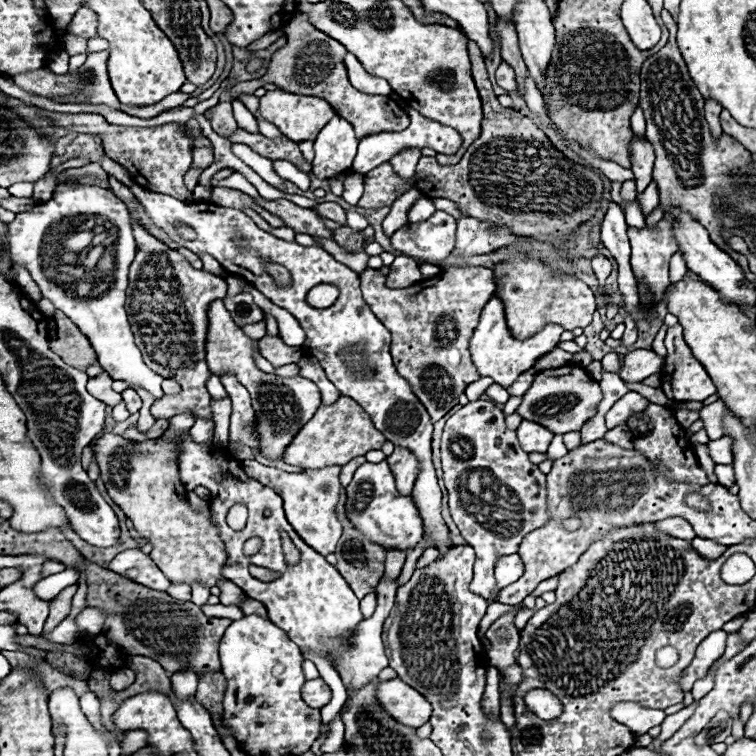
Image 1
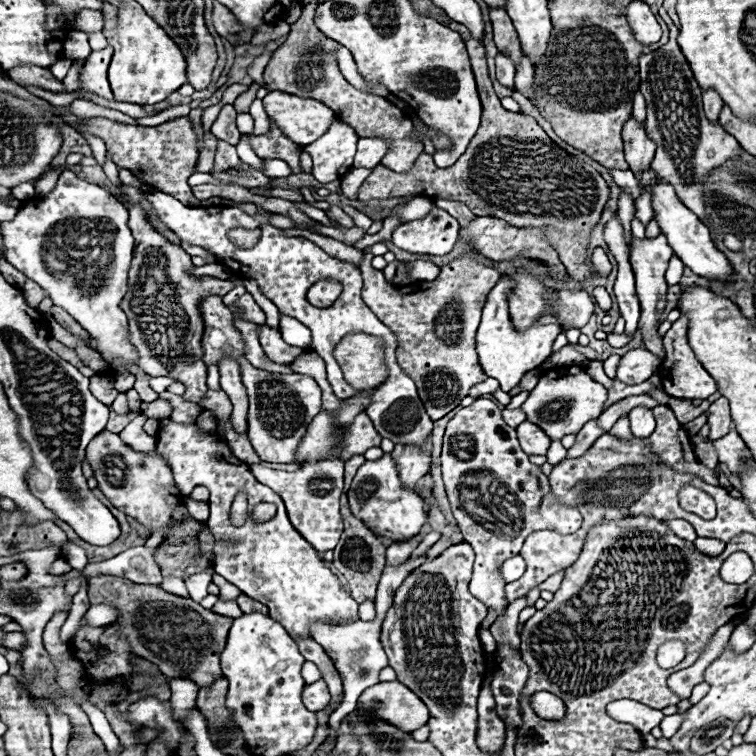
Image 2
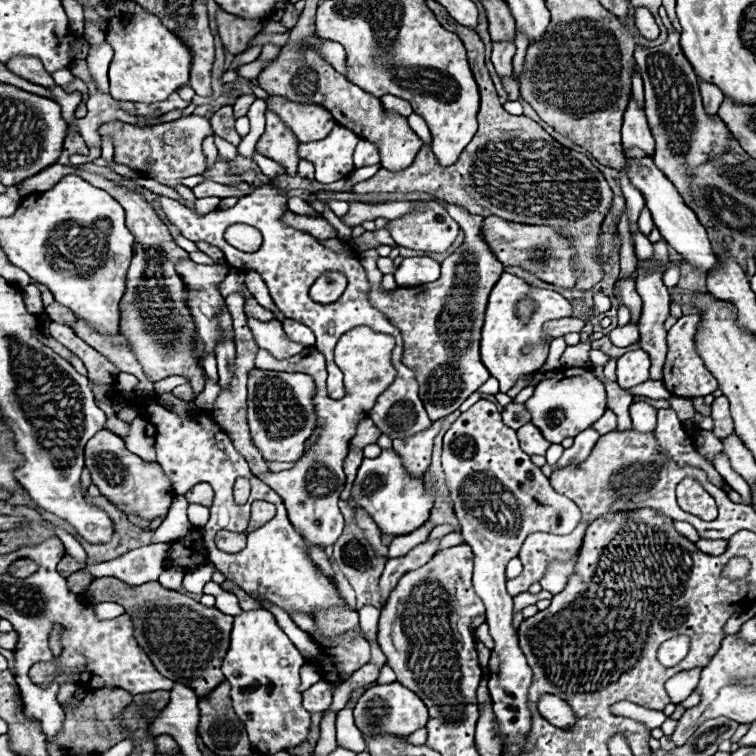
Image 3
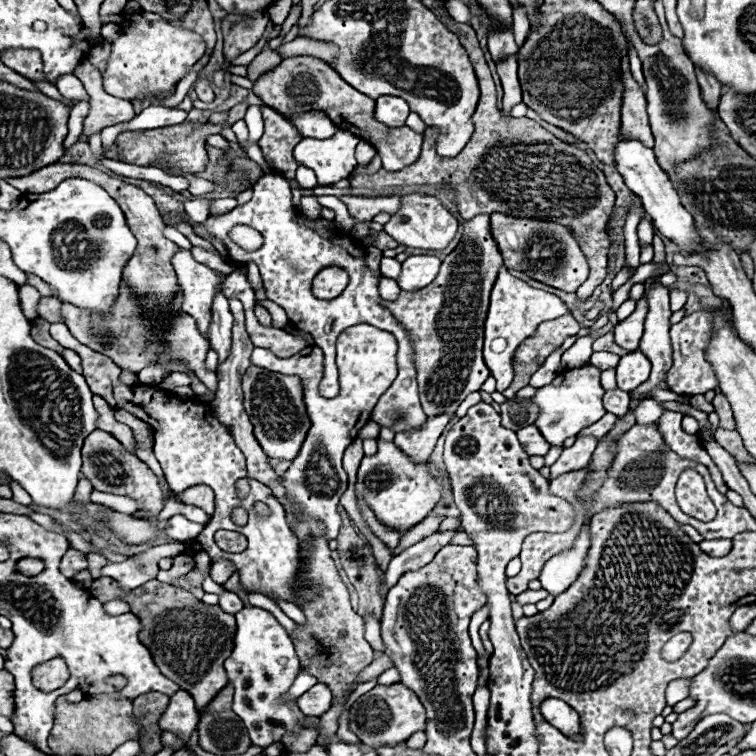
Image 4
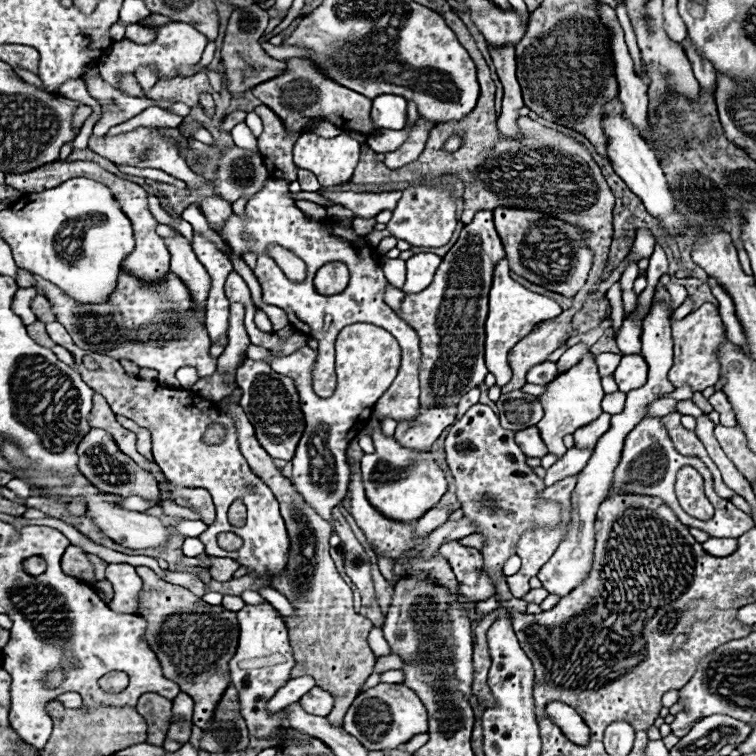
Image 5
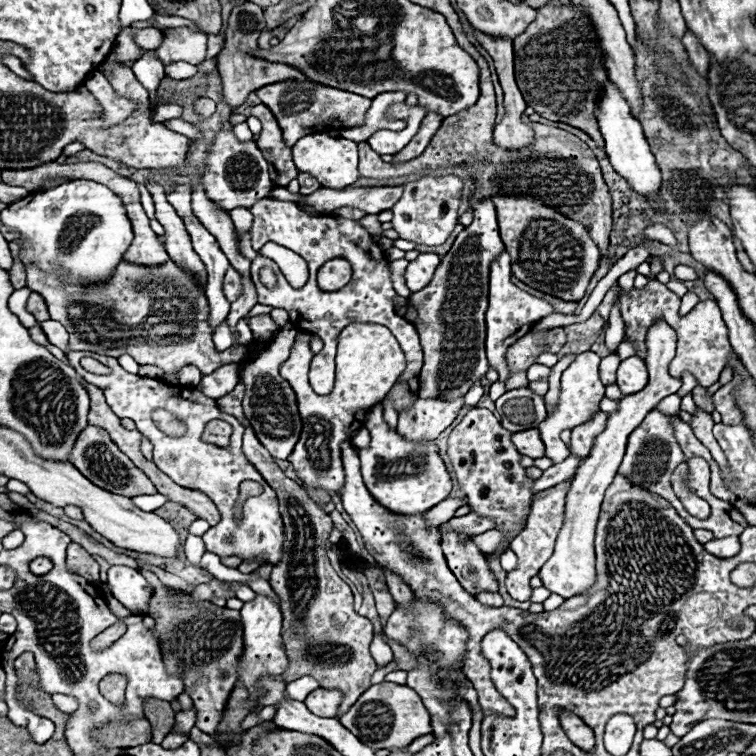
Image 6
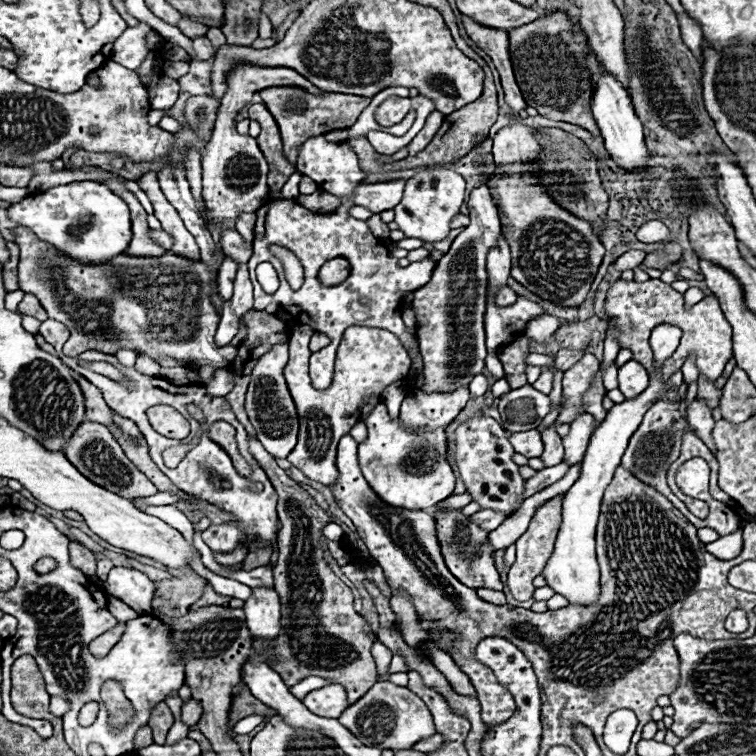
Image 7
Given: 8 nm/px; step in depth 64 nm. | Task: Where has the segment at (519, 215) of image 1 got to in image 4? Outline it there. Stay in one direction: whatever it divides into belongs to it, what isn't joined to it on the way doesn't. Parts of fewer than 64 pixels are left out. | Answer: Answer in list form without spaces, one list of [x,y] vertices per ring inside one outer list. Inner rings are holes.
[[[448,14],[446,28],[452,30],[460,38],[460,44],[468,50],[470,62],[474,64],[480,82],[482,96],[476,112],[472,114],[472,138],[456,158],[444,158],[436,152],[436,140],[440,130],[428,126],[424,132],[422,154],[414,164],[398,172],[388,172],[380,168],[374,174],[368,172],[368,166],[358,164],[350,176],[350,184],[356,188],[452,184],[458,190],[456,204],[464,220],[472,220],[472,216],[476,214],[504,212],[510,216],[538,216],[540,220],[556,220],[558,224],[570,226],[590,264],[588,280],[576,290],[578,304],[582,304],[592,296],[594,288],[600,286],[606,276],[606,258],[610,248],[606,226],[614,208],[614,192],[606,184],[602,170],[596,168],[596,164],[584,150],[562,142],[530,118],[504,118],[502,112],[496,108],[496,86],[484,54],[478,46],[476,32],[468,24],[456,22]]]

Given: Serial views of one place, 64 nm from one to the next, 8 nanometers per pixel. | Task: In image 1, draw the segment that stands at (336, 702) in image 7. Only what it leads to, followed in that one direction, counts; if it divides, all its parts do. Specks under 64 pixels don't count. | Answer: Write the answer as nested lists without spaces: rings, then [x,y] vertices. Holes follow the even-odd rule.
[[[322,678],[316,680],[306,680],[302,686],[302,700],[310,706],[310,708],[322,708],[330,702],[330,688],[326,686],[326,682]]]

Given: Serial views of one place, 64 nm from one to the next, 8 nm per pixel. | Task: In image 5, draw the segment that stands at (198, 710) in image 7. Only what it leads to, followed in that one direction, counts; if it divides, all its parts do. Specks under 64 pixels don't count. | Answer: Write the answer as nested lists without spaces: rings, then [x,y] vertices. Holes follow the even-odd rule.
[[[177,721],[175,724],[171,724],[168,730],[168,738],[174,738],[174,740],[180,742],[181,745],[188,742],[191,735],[192,726],[184,724],[182,721]]]

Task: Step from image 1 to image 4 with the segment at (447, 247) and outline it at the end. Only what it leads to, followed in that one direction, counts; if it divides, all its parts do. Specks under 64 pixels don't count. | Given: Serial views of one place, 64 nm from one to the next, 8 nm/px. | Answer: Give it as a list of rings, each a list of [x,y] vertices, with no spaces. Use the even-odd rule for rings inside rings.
[[[406,194],[402,196],[400,210],[390,218],[388,224],[384,224],[384,232],[388,232],[394,240],[398,240],[404,246],[410,248],[424,248],[424,250],[442,250],[450,244],[458,230],[458,220],[448,212],[448,208],[436,198],[428,194]]]

